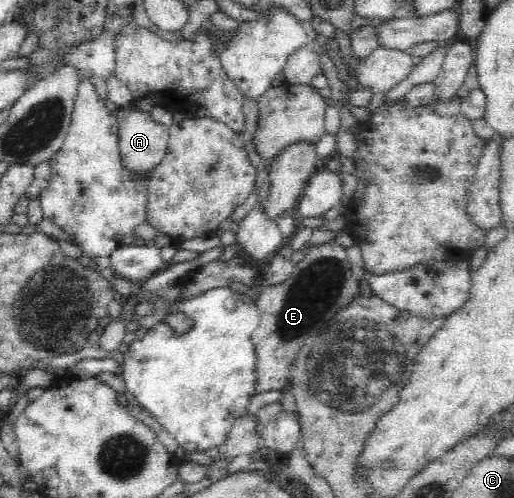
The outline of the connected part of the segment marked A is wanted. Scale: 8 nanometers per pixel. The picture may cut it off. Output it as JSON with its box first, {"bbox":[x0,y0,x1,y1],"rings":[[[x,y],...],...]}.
{"bbox":[115,104,168,183],"rings":[[[130,104],[120,107],[115,114],[117,143],[121,170],[128,183],[147,183],[152,173],[167,154],[168,128],[155,122],[148,112],[141,112]]]}

